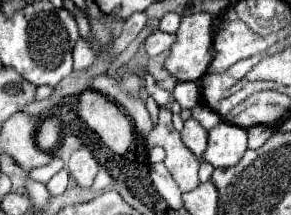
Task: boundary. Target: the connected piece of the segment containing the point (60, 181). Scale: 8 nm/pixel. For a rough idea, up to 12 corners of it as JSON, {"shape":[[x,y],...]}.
{"shape":[[64,169],[46,183],[50,195],[66,191],[68,173]]}

